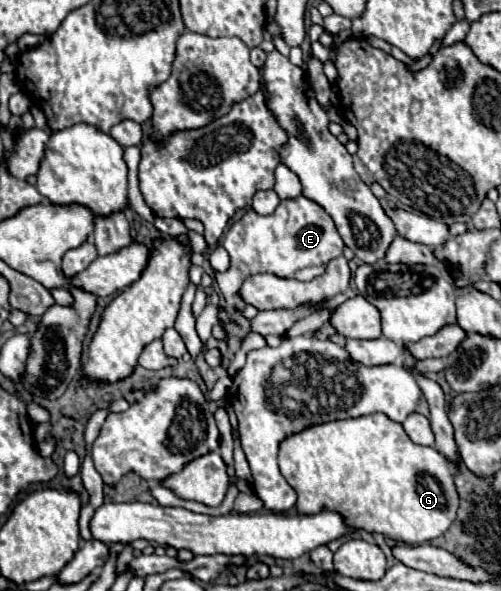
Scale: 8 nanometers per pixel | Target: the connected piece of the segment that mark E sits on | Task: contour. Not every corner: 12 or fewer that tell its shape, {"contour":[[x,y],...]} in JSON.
{"contour":[[282,200],[251,208],[222,242],[216,274],[228,306],[244,278],[270,272],[312,280],[344,242],[324,208]]}

